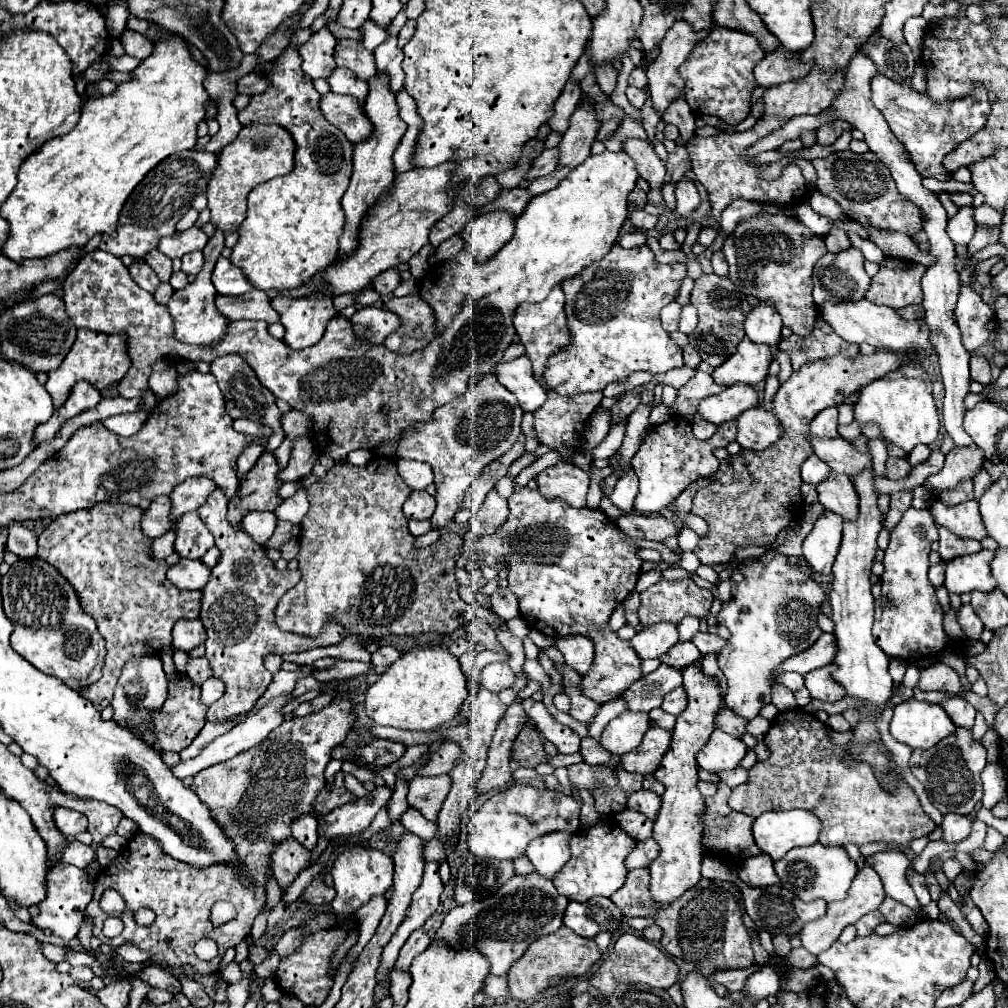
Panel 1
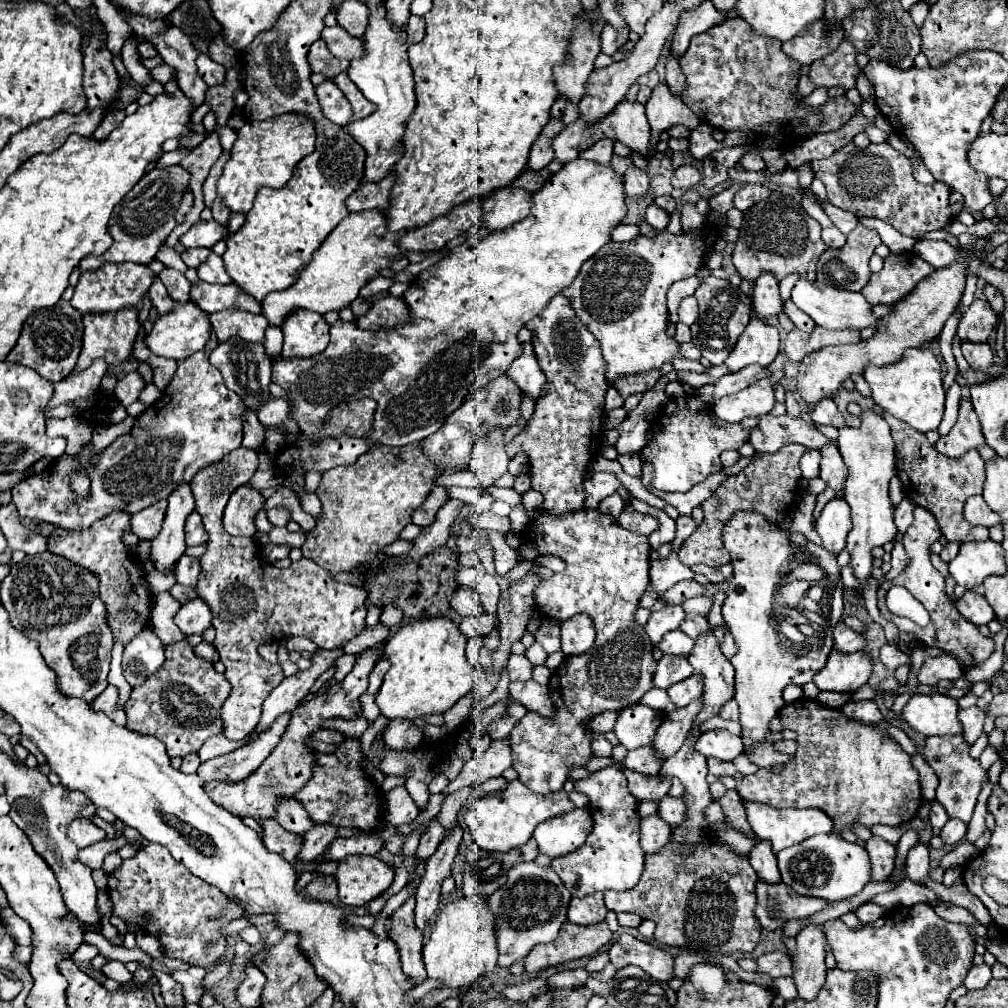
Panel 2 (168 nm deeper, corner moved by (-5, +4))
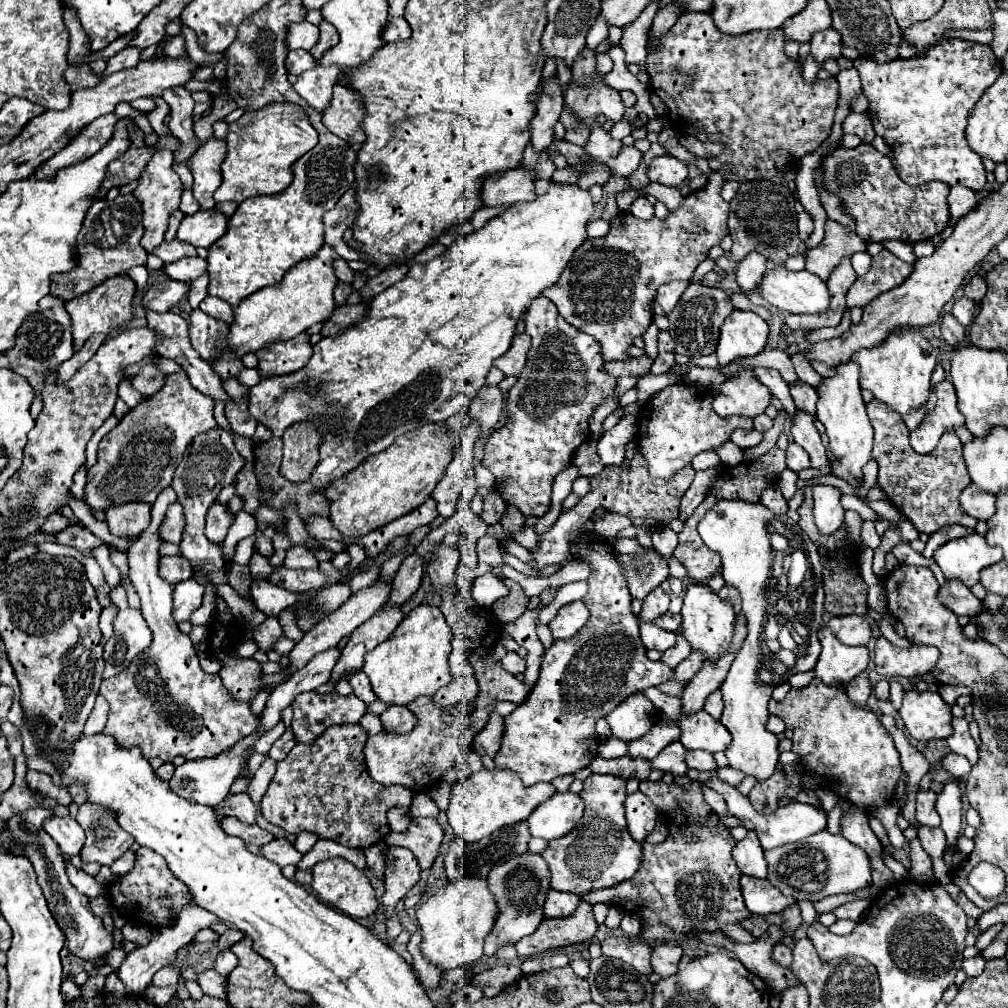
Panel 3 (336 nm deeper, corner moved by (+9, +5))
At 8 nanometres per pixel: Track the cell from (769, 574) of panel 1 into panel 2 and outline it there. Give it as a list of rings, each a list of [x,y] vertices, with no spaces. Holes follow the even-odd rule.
[[[733,514],[731,522],[727,522],[723,528],[723,544],[729,550],[733,564],[733,578],[723,602],[723,620],[737,644],[737,654],[731,658],[735,668],[735,702],[739,704],[741,712],[739,724],[743,730],[743,744],[751,746],[765,740],[765,734],[769,732],[769,720],[783,708],[783,688],[787,684],[803,686],[811,682],[815,670],[825,666],[831,652],[831,630],[841,620],[843,612],[843,584],[839,576],[833,578],[823,574],[823,594],[827,602],[817,602],[815,608],[809,606],[811,600],[801,600],[795,606],[789,606],[787,602],[775,602],[775,590],[779,590],[779,582],[783,580],[781,572],[787,570],[791,562],[795,562],[795,546],[791,546],[791,538],[787,538],[785,530],[765,522],[761,514]],[[793,610],[801,616],[797,626],[807,628],[805,642],[799,644],[789,642],[777,630],[779,622],[783,622],[787,616],[793,618]]]

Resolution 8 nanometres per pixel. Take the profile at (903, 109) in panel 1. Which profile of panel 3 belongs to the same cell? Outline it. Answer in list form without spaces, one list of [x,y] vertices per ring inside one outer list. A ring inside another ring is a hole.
[[[947,39],[947,41],[939,41],[935,43],[929,53],[923,53],[923,55],[915,55],[911,59],[893,59],[889,63],[877,63],[873,59],[857,59],[855,61],[855,69],[859,71],[861,75],[861,83],[863,83],[863,93],[867,95],[869,99],[869,119],[873,121],[873,127],[875,127],[875,133],[891,147],[893,155],[895,155],[895,163],[897,163],[897,173],[899,177],[907,183],[907,185],[921,185],[921,183],[927,183],[927,181],[943,181],[947,185],[965,185],[973,191],[981,191],[985,187],[985,169],[983,169],[983,163],[981,163],[981,157],[969,147],[967,139],[965,139],[965,127],[967,127],[967,119],[969,119],[969,113],[971,109],[975,107],[975,103],[981,99],[981,95],[985,93],[987,87],[991,87],[997,77],[1001,75],[1003,67],[1001,67],[1001,61],[997,61],[997,57],[993,55],[993,49],[989,45],[979,45],[979,43],[971,43],[971,41],[963,41],[963,39]]]

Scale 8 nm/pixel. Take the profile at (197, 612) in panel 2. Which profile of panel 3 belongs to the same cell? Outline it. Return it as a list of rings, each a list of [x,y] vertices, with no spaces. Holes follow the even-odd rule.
[[[187,579],[175,585],[173,589],[173,617],[177,623],[187,621],[195,609],[201,607],[203,585],[195,579]]]

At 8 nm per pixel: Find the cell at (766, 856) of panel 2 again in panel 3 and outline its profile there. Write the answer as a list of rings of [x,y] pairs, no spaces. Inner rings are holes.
[[[749,831],[745,839],[737,841],[733,847],[733,859],[743,875],[765,879],[767,877],[767,863],[763,859],[763,849],[757,841],[757,833]]]

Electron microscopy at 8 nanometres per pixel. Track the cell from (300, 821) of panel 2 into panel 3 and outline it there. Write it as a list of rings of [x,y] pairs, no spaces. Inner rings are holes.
[[[247,793],[231,795],[223,803],[215,805],[213,811],[215,811],[215,815],[219,819],[223,819],[223,817],[237,817],[243,823],[255,823],[255,817],[257,817],[257,805],[249,799]]]

